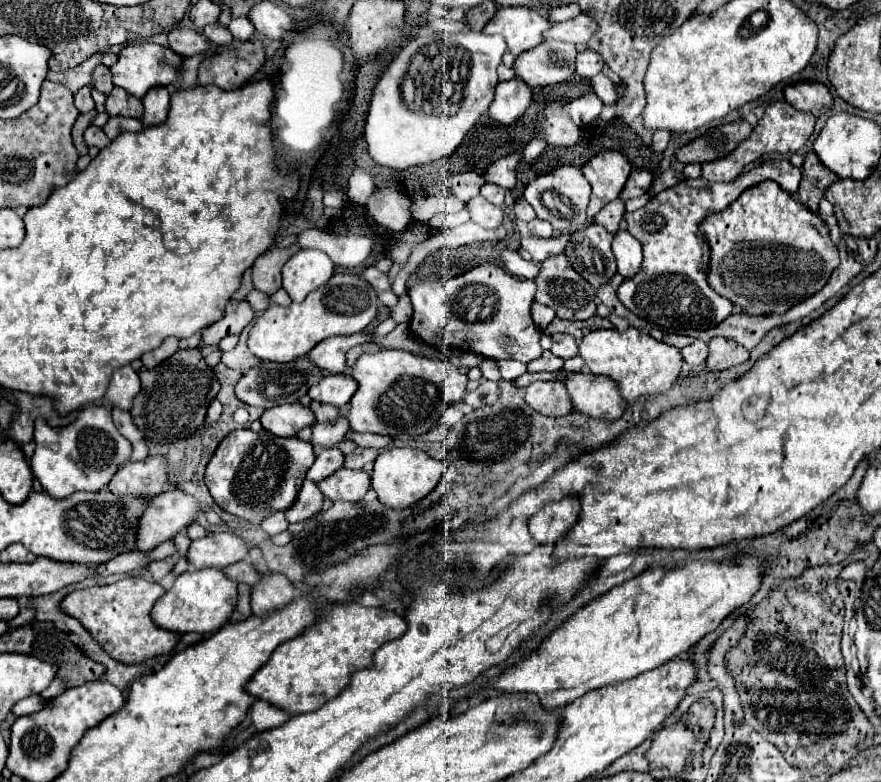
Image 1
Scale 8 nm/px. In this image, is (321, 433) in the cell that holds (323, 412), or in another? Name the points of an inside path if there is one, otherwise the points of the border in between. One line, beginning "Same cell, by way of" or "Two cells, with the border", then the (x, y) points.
Two cells, with the border (315, 422), (337, 424), (339, 416), (342, 413)

